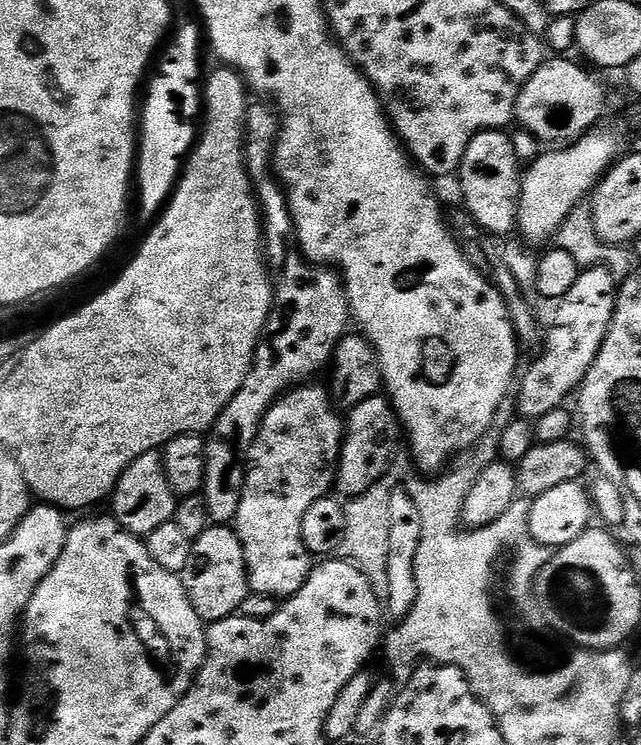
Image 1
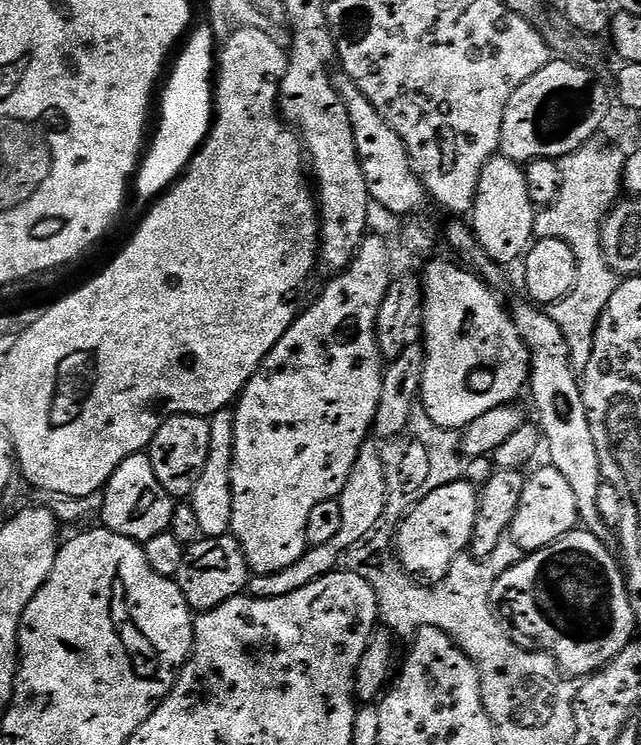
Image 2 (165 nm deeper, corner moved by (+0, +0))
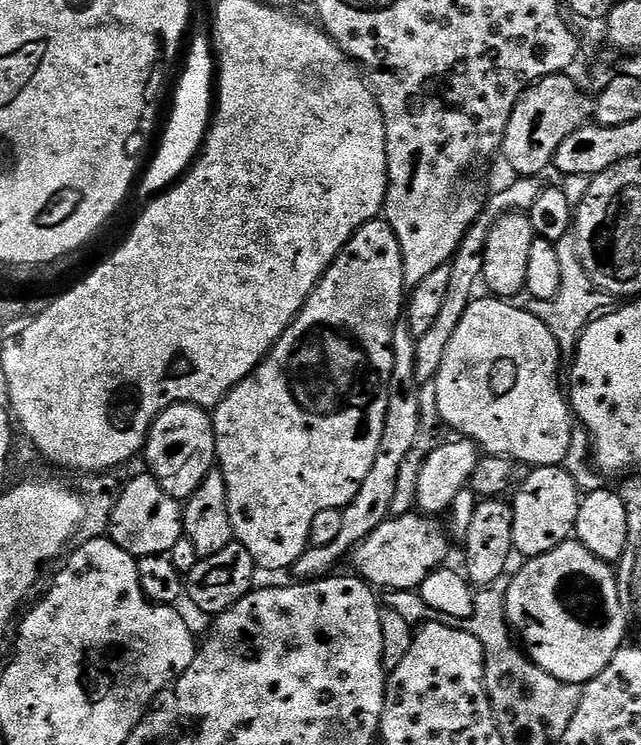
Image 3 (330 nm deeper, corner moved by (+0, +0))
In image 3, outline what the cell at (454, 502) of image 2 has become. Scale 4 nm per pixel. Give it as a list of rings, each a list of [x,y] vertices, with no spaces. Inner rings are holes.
[[[428,514],[396,516],[386,519],[378,530],[371,532],[351,553],[355,575],[368,581],[373,589],[411,592],[433,571],[445,563],[448,556],[448,536],[439,519]]]

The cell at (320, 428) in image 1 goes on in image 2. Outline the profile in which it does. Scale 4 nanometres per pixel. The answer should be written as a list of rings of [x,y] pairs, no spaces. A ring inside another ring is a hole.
[[[375,234],[365,236],[352,263],[329,280],[316,304],[297,315],[234,404],[231,535],[240,543],[249,569],[257,576],[286,570],[308,551],[306,522],[318,502],[337,499],[346,486],[346,478],[350,478],[350,470],[373,431],[382,398],[386,364],[376,338],[376,323],[388,287],[394,283],[387,242]]]

